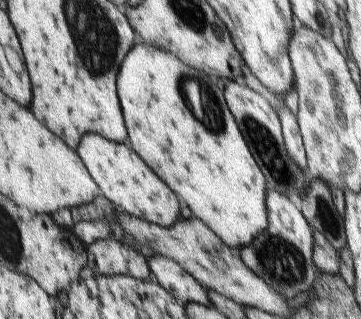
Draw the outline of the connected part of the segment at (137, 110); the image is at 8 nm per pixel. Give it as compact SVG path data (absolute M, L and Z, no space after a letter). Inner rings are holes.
M137 41L133 55L125 59L125 71L121 71L121 101L125 103L124 123L128 132L128 144L153 169L153 173L187 204L195 218L207 224L228 247L238 249L252 247L267 225L267 179L259 170L247 143L241 134L233 113L228 109L224 90L229 79L208 76L184 66L177 56L165 49L157 49L149 43ZM204 107L215 115L216 126L209 127Z

